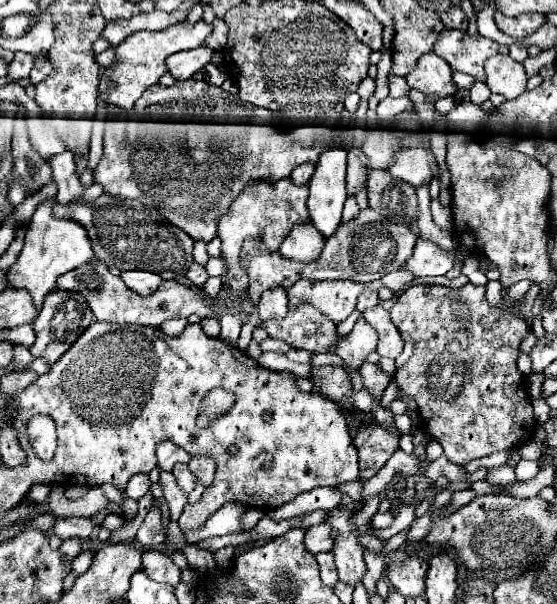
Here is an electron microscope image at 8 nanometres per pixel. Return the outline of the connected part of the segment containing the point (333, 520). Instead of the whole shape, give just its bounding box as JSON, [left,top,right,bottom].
[328,508,366,586]

